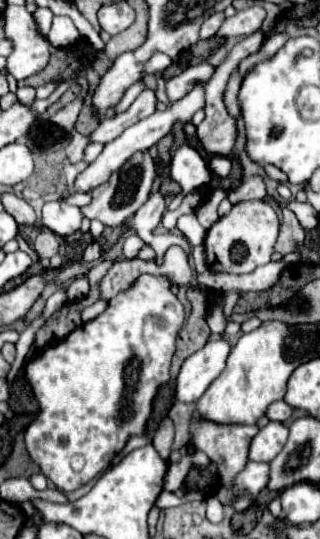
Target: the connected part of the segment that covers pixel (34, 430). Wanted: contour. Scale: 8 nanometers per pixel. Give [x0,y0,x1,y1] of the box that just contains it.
[25,273,185,491]

